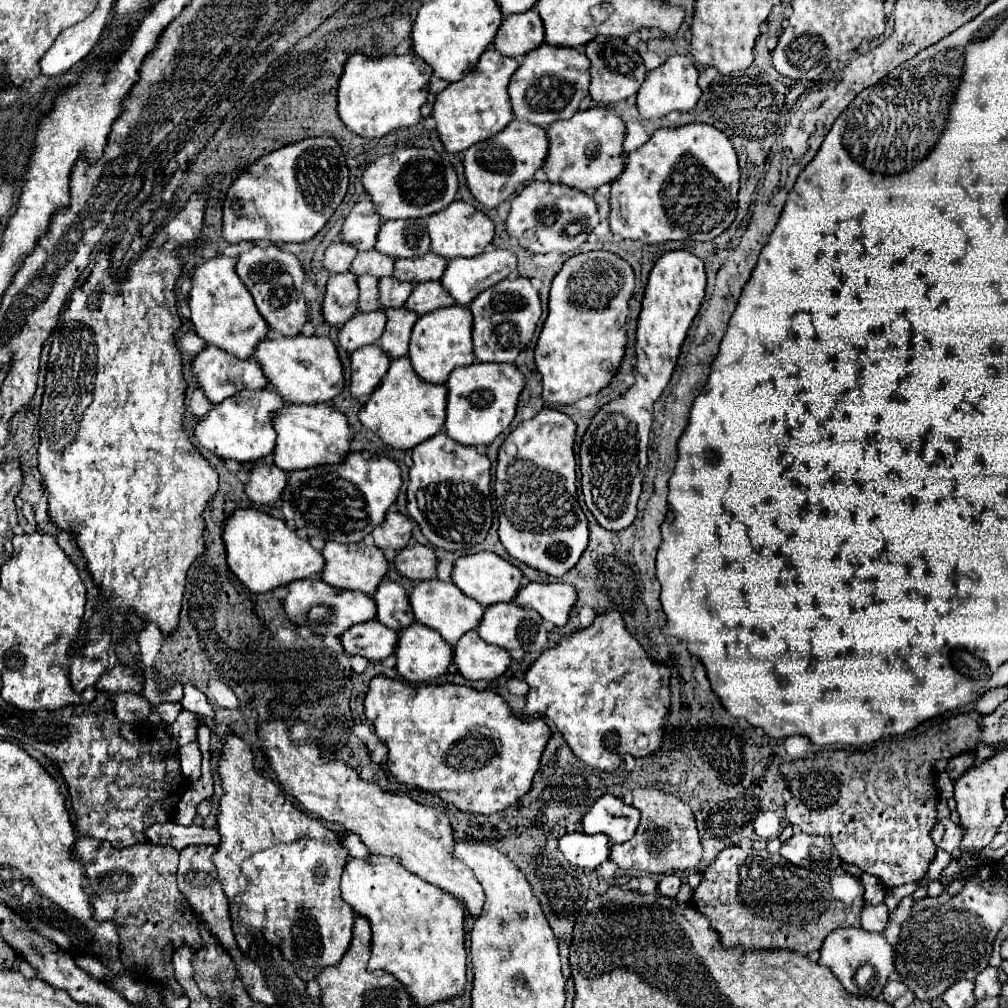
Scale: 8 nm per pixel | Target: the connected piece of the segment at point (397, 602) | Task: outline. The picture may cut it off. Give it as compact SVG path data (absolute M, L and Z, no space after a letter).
M381 581L377 591L371 595L377 605L377 621L393 631L413 623L413 613L409 613L409 599L405 589L393 581Z

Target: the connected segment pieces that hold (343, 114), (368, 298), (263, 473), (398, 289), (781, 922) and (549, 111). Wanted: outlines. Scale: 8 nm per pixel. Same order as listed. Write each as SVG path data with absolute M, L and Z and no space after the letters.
M353 53L339 79L337 87L337 113L341 121L353 133L361 137L383 137L393 129L417 125L421 115L419 109L427 101L431 69L421 61L421 57L407 55L385 55L379 59Z
M369 275L357 277L357 287L359 287L359 311L375 311L379 309L377 305L377 279Z
M275 465L253 467L251 477L245 485L245 493L257 505L275 503L281 495L281 489L285 487L285 481L287 481L287 473L277 469Z
M393 277L379 279L379 303L381 303L381 309L403 307L403 303L411 295L411 291L413 291L413 285L409 285L409 283L395 281Z
M727 847L705 871L701 871L701 877L703 879L693 891L691 903L709 919L709 925L719 935L723 947L743 947L745 951L787 949L807 955L809 951L817 951L833 929L859 927L859 915L865 907L861 881L841 867L831 873L813 873L785 861L777 853L769 853L767 849L743 851L741 847Z
M541 45L541 49L533 49L527 55L523 55L521 65L517 67L517 71L513 73L511 81L509 81L509 101L511 101L511 109L513 115L519 121L527 121L539 127L547 127L553 121L559 119L571 119L573 113L579 109L581 99L585 99L589 95L587 91L589 87L589 59L585 57L583 49L553 49L551 45Z

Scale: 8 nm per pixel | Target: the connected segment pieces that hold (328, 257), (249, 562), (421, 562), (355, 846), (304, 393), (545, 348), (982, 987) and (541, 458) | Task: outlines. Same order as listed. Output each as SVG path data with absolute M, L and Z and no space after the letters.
M333 243L327 247L325 251L325 257L323 257L323 267L331 273L331 275L337 275L337 273L347 273L349 271L349 265L351 261L355 259L357 251L351 247L351 245L345 245L345 243Z
M235 509L223 521L223 543L227 567L251 593L267 593L289 581L309 579L313 573L319 575L325 565L323 555L315 551L307 539L299 539L283 519L255 509Z
M411 545L405 547L397 553L395 557L395 567L397 571L411 579L411 581L427 581L435 577L435 567L437 567L437 557L431 547L425 545Z
M345 835L345 837L343 837L343 845L345 845L345 849L349 851L351 857L357 857L357 859L363 859L363 861L365 861L367 857L371 857L367 845L365 845L357 835Z
M275 337L261 341L253 351L255 361L261 365L267 383L285 399L285 403L321 403L331 401L343 391L343 367L337 349L327 337Z
M611 251L579 253L563 263L549 291L549 315L535 347L535 365L541 373L547 403L571 405L611 381L627 341L627 303L633 287L631 265Z
M987 967L975 977L975 997L985 999L985 997L997 997L1001 991L1001 983L997 979L997 969Z
M543 409L505 437L497 457L499 539L513 559L549 577L565 575L589 543L587 519L577 503L573 441L575 423L561 411Z

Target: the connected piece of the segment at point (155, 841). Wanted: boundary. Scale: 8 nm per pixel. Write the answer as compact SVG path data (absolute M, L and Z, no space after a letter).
M167 821L163 825L151 825L145 829L145 839L151 845L171 845L173 849L181 851L189 845L217 845L219 833L215 829L205 829L199 825L183 827L179 823Z

